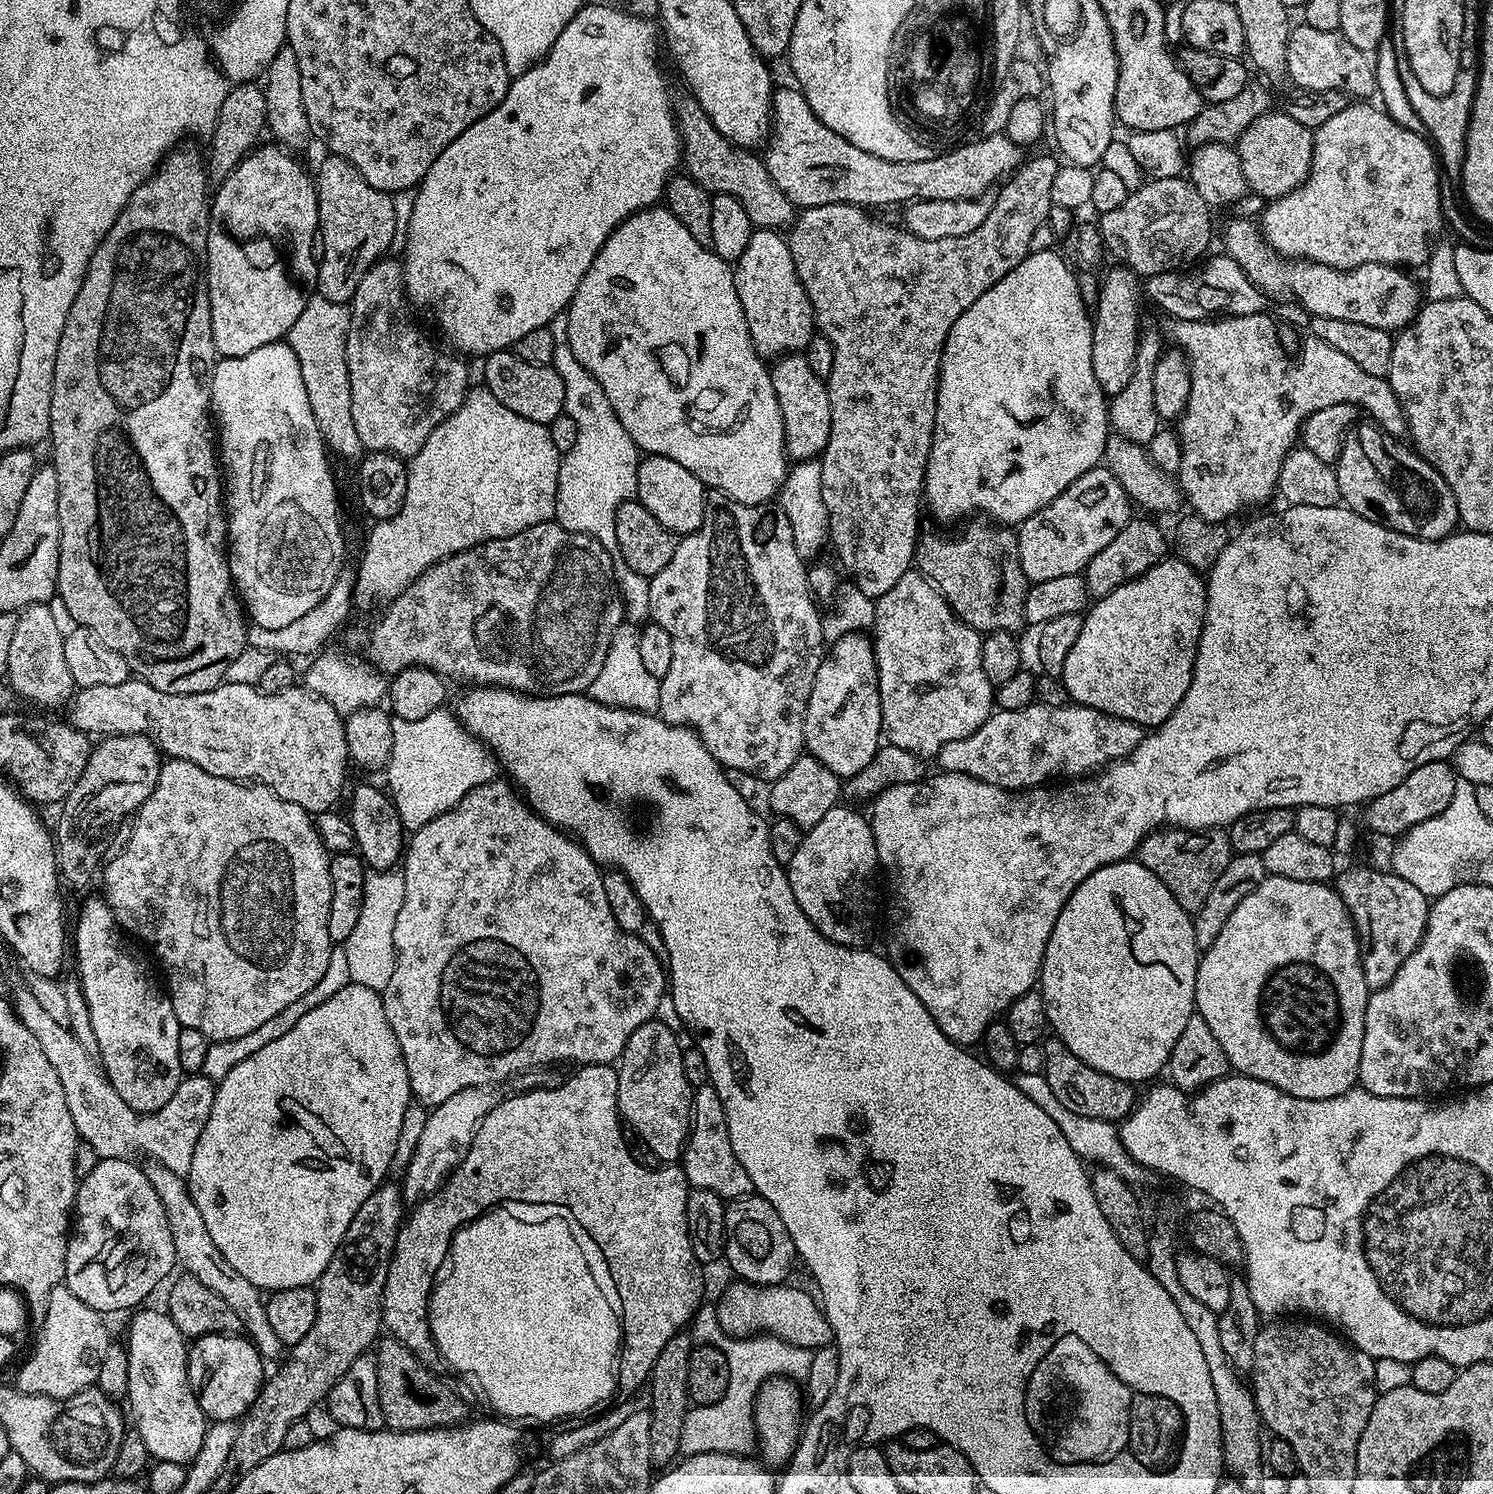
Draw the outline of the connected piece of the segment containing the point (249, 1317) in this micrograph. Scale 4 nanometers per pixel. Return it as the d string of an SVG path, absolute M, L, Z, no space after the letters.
M155 1162L145 1163L143 1170L150 1186L154 1186L154 1194L158 1194L162 1202L174 1242L177 1265L187 1275L198 1278L198 1282L203 1282L208 1289L214 1290L214 1294L218 1294L218 1298L222 1298L222 1302L226 1302L226 1306L230 1306L230 1310L238 1314L243 1335L251 1340L265 1361L279 1361L286 1346L280 1341L278 1334L274 1334L270 1318L266 1318L266 1300L261 1289L246 1282L246 1278L242 1278L242 1274L238 1274L238 1270L234 1270L234 1266L230 1266L230 1262L222 1258L222 1250L214 1246L214 1238L210 1238L210 1230L206 1230L206 1221L198 1211L198 1206L194 1206L194 1198L189 1193L185 1177L174 1174L174 1170L166 1170L166 1166Z

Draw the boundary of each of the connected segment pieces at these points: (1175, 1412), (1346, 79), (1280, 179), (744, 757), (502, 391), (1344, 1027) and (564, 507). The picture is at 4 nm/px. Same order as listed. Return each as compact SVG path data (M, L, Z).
M1144 1388L1136 1390L1132 1404L1136 1404L1136 1420L1140 1420L1140 1424L1132 1424L1132 1432L1128 1432L1128 1460L1132 1460L1140 1472L1149 1472L1151 1476L1176 1472L1177 1466L1184 1464L1184 1444L1188 1441L1188 1415L1184 1413L1184 1404L1164 1396L1164 1392L1144 1392Z
M1300 22L1288 34L1286 62L1288 80L1296 88L1306 90L1338 90L1349 98L1372 98L1377 95L1375 70L1369 53L1358 50L1339 30L1314 30L1314 26Z
M1269 110L1254 118L1254 122L1246 126L1246 130L1234 145L1238 162L1242 166L1242 178L1246 178L1248 183L1248 192L1264 197L1265 201L1277 200L1280 196L1293 192L1306 179L1312 165L1313 129L1302 126L1302 122L1294 122L1294 118L1290 118L1287 111L1276 111Z
M723 494L709 495L702 526L697 532L691 532L688 536L679 537L676 549L674 550L674 558L670 558L670 562L666 562L666 566L662 566L662 570L658 570L658 574L654 574L649 579L649 596L649 617L651 623L662 626L662 630L666 630L666 634L670 634L670 638L674 642L674 658L670 662L670 670L665 674L663 680L660 681L660 707L658 709L660 719L664 720L667 724L677 724L683 728L692 729L698 739L704 743L706 750L710 750L710 754L714 754L716 761L724 765L725 769L733 768L734 770L742 770L747 774L756 775L758 779L767 782L774 781L782 774L786 774L786 770L790 770L790 766L794 766L794 762L805 751L804 719L806 718L806 706L810 698L810 690L814 686L814 678L818 674L818 666L824 661L826 655L826 643L824 644L824 628L826 632L826 624L825 621L824 624L820 621L820 612L816 609L818 600L811 586L808 585L808 568L806 567L806 562L798 554L798 550L794 546L794 530L790 530L790 518L786 518L784 511L772 502L766 504L739 504L737 500L729 500Z
M512 350L493 352L491 356L483 361L483 364L483 387L488 388L490 394L494 394L494 398L498 398L498 402L502 402L502 406L514 410L514 414L522 414L522 418L526 418L530 422L550 426L554 422L554 418L558 418L565 411L566 390L563 389L562 378L553 367L547 364L534 366L534 362L522 362L522 358L518 358L515 351Z
M1265 876L1264 880L1230 914L1226 926L1214 938L1209 948L1203 949L1200 965L1196 971L1196 1007L1195 1011L1206 1018L1206 1026L1210 1026L1214 1038L1218 1038L1222 1050L1226 1050L1229 1065L1239 1075L1258 1078L1262 1082L1270 1082L1270 1086L1278 1086L1286 1094L1294 1098L1307 1100L1325 1100L1334 1098L1338 1094L1346 1094L1357 1087L1360 1079L1360 1059L1362 1058L1362 1038L1366 1016L1366 1002L1370 989L1364 971L1360 965L1362 945L1357 937L1356 928L1352 925L1352 916L1346 910L1342 898L1336 893L1331 883L1298 882L1294 878L1278 878Z
M622 422L618 424L600 424L600 428L592 428L592 432L585 432L580 427L577 433L577 441L570 450L561 455L556 472L556 500L555 500L555 523L570 530L571 533L584 533L594 538L598 543L612 553L614 546L618 546L617 540L617 510L627 501L625 496L620 496L620 480L628 484L628 480L637 480L637 466L640 461L640 451Z

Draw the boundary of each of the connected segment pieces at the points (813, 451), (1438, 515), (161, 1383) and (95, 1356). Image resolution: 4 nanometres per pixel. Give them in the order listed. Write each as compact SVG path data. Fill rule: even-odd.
M785 354L770 368L778 410L784 419L784 451L789 461L815 460L823 453L830 438L830 394L825 377L810 370L810 362L802 354Z
M1357 422L1344 434L1340 456L1335 462L1340 499L1351 512L1362 514L1370 522L1378 522L1395 532L1413 536L1419 540L1442 540L1457 531L1460 524L1458 502L1448 483L1437 468L1432 467L1419 452L1411 447L1403 448L1397 437L1388 435L1375 423Z
M149 1306L141 1307L131 1313L132 1321L128 1324L128 1395L126 1403L132 1407L130 1420L136 1423L135 1435L146 1442L146 1450L153 1461L165 1460L166 1462L178 1462L185 1466L191 1464L192 1459L202 1450L202 1438L208 1433L209 1419L204 1415L202 1406L198 1406L198 1398L190 1386L188 1377L188 1349L189 1341L174 1326L174 1322L168 1317L167 1311L155 1312Z
M61 1282L50 1290L50 1298L46 1306L46 1318L38 1326L40 1332L36 1336L36 1345L28 1356L28 1361L20 1368L15 1383L25 1396L49 1396L55 1400L68 1400L74 1394L84 1392L93 1387L98 1378L98 1370L102 1370L102 1358L106 1358L106 1350L110 1343L108 1328L104 1325L105 1317L94 1311L82 1298L77 1298L68 1285Z

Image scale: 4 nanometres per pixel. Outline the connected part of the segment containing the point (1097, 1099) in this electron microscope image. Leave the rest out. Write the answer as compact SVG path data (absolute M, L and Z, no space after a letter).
M1045 1039L1043 1046L1043 1076L1054 1090L1055 1097L1067 1109L1085 1118L1102 1119L1112 1124L1123 1122L1134 1111L1138 1103L1137 1085L1130 1084L1126 1080L1110 1078L1110 1074L1102 1074L1102 1070L1086 1066L1086 1062L1082 1062L1082 1058L1078 1058L1078 1054L1074 1054L1060 1040Z

